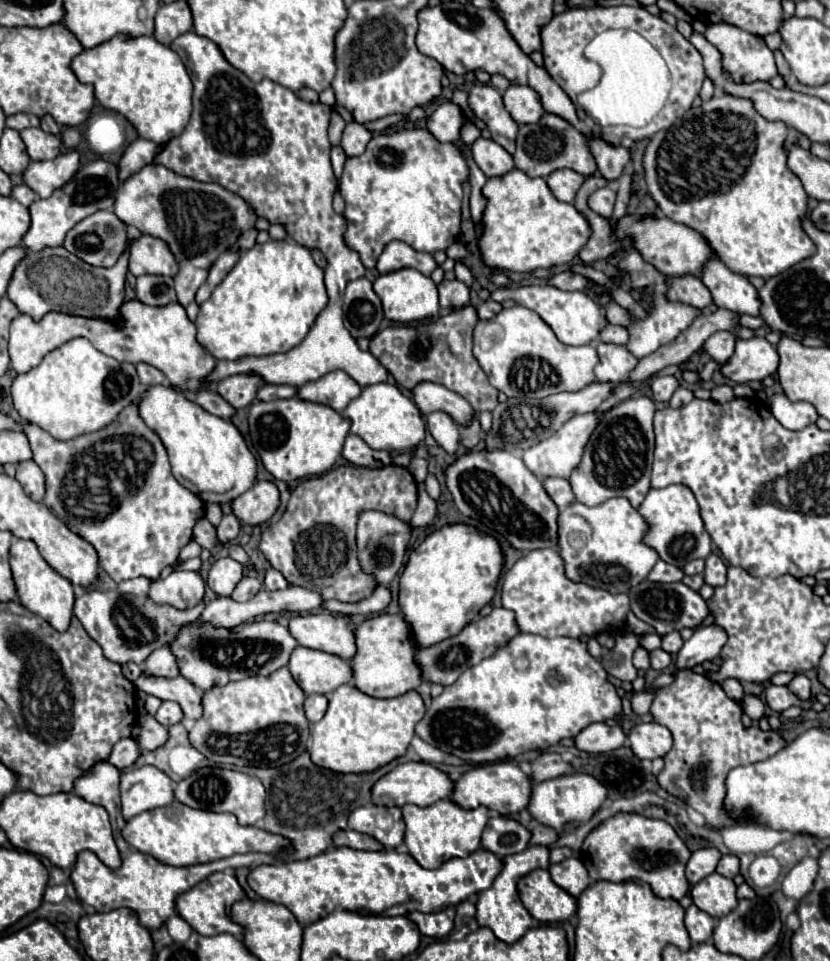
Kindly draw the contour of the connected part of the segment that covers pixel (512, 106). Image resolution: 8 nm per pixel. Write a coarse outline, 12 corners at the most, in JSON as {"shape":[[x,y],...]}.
{"shape":[[511,84],[503,92],[505,108],[519,124],[545,114],[531,86]]}

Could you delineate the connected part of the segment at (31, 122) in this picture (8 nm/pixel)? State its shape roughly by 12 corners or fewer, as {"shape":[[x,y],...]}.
{"shape":[[11,114],[5,120],[7,128],[25,130],[39,126],[35,114]]}

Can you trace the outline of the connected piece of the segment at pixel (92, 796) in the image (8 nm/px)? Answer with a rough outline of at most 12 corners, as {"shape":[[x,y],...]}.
{"shape":[[97,762],[73,782],[73,792],[109,812],[115,838],[121,838],[117,784],[119,770]]}

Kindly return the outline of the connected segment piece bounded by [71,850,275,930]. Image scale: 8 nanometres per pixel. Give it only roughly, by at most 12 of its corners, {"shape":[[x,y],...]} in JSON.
{"shape":[[81,852],[77,898],[97,912],[131,908],[161,928],[179,894],[227,868],[275,864],[247,852],[187,868],[133,852],[111,870]]}

